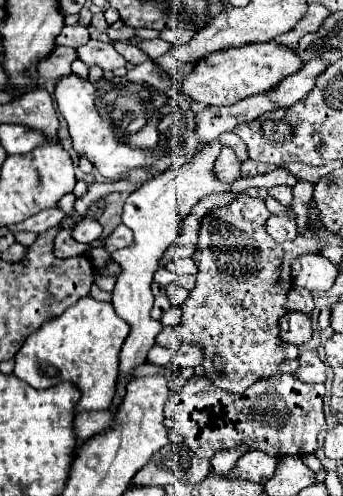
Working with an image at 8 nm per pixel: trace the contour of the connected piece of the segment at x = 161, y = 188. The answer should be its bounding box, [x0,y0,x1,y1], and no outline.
[113,141,230,375]

